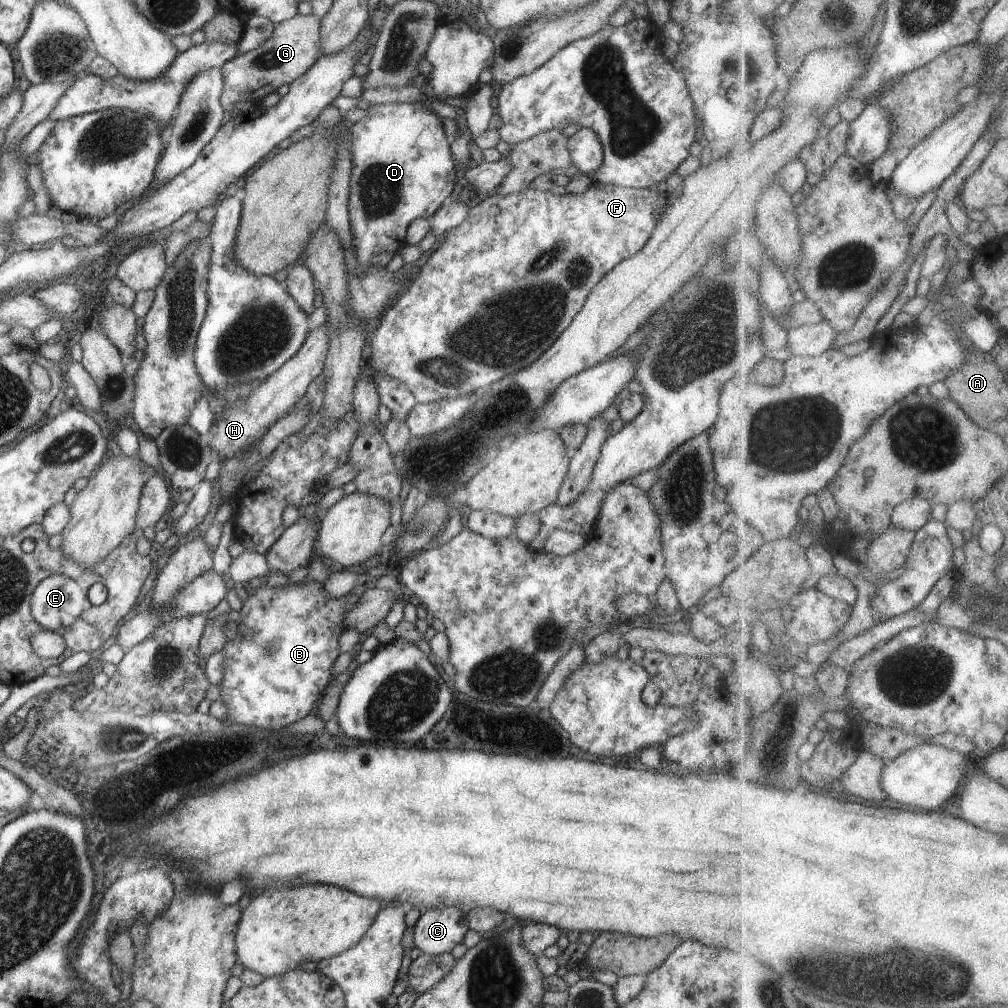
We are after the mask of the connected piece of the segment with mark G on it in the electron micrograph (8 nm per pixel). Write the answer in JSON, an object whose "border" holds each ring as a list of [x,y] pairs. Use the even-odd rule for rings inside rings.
{"border":[[[314,14],[293,16],[291,19],[275,24],[273,33],[262,46],[243,56],[226,61],[220,68],[224,88],[220,104],[227,114],[231,114],[236,104],[254,102],[262,105],[265,96],[277,92],[282,84],[288,86],[302,76],[321,57],[321,18]]]}

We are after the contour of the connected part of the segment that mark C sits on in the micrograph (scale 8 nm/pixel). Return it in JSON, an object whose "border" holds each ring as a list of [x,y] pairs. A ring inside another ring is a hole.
{"border":[[[456,907],[427,910],[413,927],[414,946],[430,956],[452,952],[470,929],[467,915]]]}

